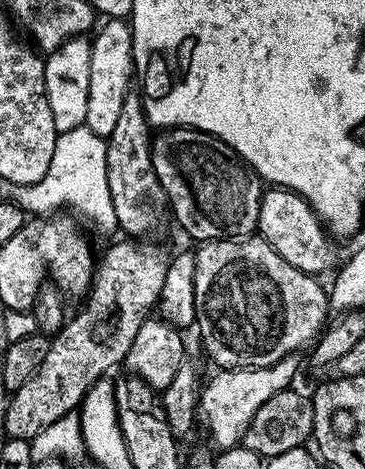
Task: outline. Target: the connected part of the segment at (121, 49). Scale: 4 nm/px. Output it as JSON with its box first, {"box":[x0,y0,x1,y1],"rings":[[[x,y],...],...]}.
{"box":[85,18,133,140],"rings":[[[112,18],[104,23],[103,27],[100,25],[94,31],[95,38],[90,39],[89,108],[85,112],[85,124],[93,132],[97,132],[97,136],[101,136],[105,140],[113,132],[113,127],[117,125],[121,104],[125,104],[125,96],[132,89],[133,43],[131,27],[124,19]]]}

